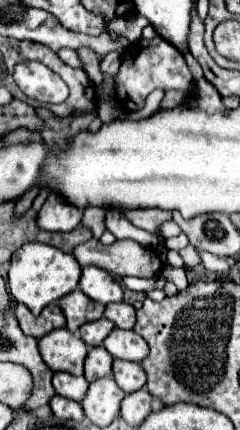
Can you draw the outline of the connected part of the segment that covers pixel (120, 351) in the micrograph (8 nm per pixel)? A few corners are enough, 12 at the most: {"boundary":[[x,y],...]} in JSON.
{"boundary":[[117,327],[103,347],[115,359],[141,361],[149,347],[135,331]]}

